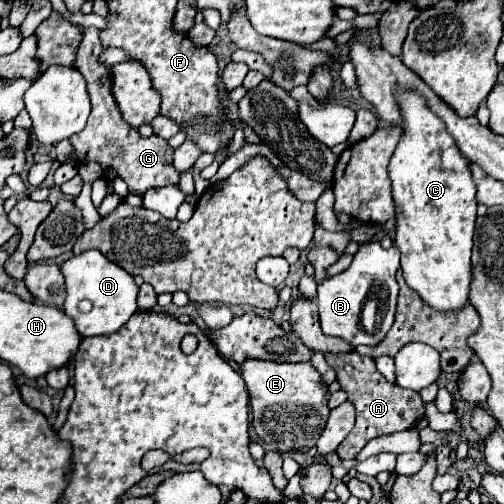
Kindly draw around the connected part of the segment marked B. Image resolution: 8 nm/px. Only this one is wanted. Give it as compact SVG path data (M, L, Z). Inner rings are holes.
M370 240L360 246L356 252L352 264L340 272L338 276L326 278L322 284L318 284L318 312L320 312L320 324L322 332L326 336L338 336L354 346L358 344L368 344L374 346L378 340L386 336L394 322L394 310L396 310L396 296L398 296L398 284L396 284L396 270L400 268L400 250L396 246L392 248L382 248L378 240ZM372 286L386 286L386 296L376 294L376 324L370 330L362 322L362 310L364 304L370 298Z

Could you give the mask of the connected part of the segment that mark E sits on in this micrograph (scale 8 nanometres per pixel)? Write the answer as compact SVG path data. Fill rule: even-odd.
M244 360L238 372L246 380L252 400L252 426L258 438L280 454L308 452L316 446L328 418L328 386L312 364Z

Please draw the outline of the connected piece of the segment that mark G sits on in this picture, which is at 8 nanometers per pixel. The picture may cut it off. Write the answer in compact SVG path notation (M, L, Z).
M82 28L82 32L84 32L84 40L82 40L82 46L78 48L76 68L80 70L80 74L84 76L88 84L88 94L92 98L92 112L88 116L86 128L70 138L76 150L78 162L98 160L104 170L116 168L118 176L130 186L134 194L140 194L140 196L150 188L178 184L180 172L172 166L174 150L168 146L168 142L158 136L142 138L136 128L126 126L126 122L122 122L122 116L118 116L116 102L110 94L110 72L108 72L110 68L98 62L98 54L102 54L102 42L98 38L98 28Z

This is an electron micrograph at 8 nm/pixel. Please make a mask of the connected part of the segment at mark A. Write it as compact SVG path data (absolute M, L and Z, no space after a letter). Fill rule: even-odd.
M356 352L350 354L334 354L326 353L326 361L336 371L337 380L342 386L342 390L348 394L348 402L354 404L356 408L356 424L352 428L352 432L346 436L346 440L340 444L336 453L342 460L354 460L374 438L384 436L384 434L396 434L402 430L410 430L414 426L414 422L424 416L424 402L420 398L418 392L414 390L404 390L398 384L388 382L378 370L376 364L372 362L372 358L366 356L358 356Z

